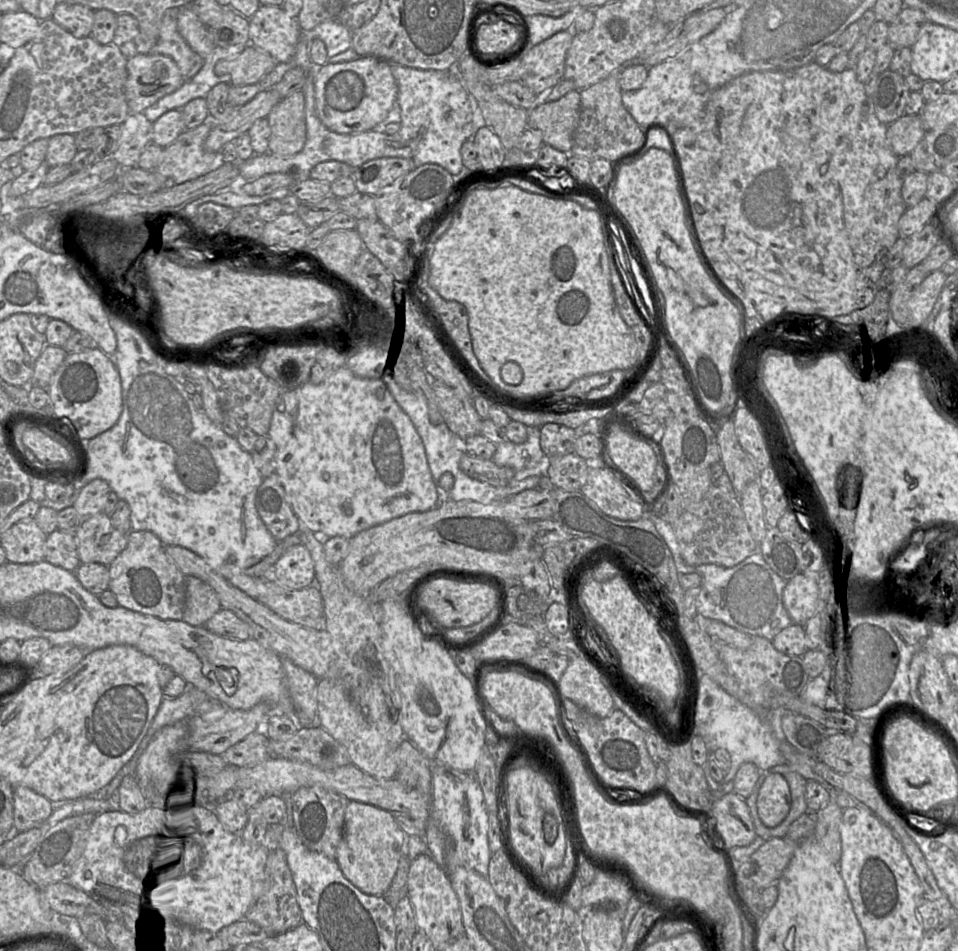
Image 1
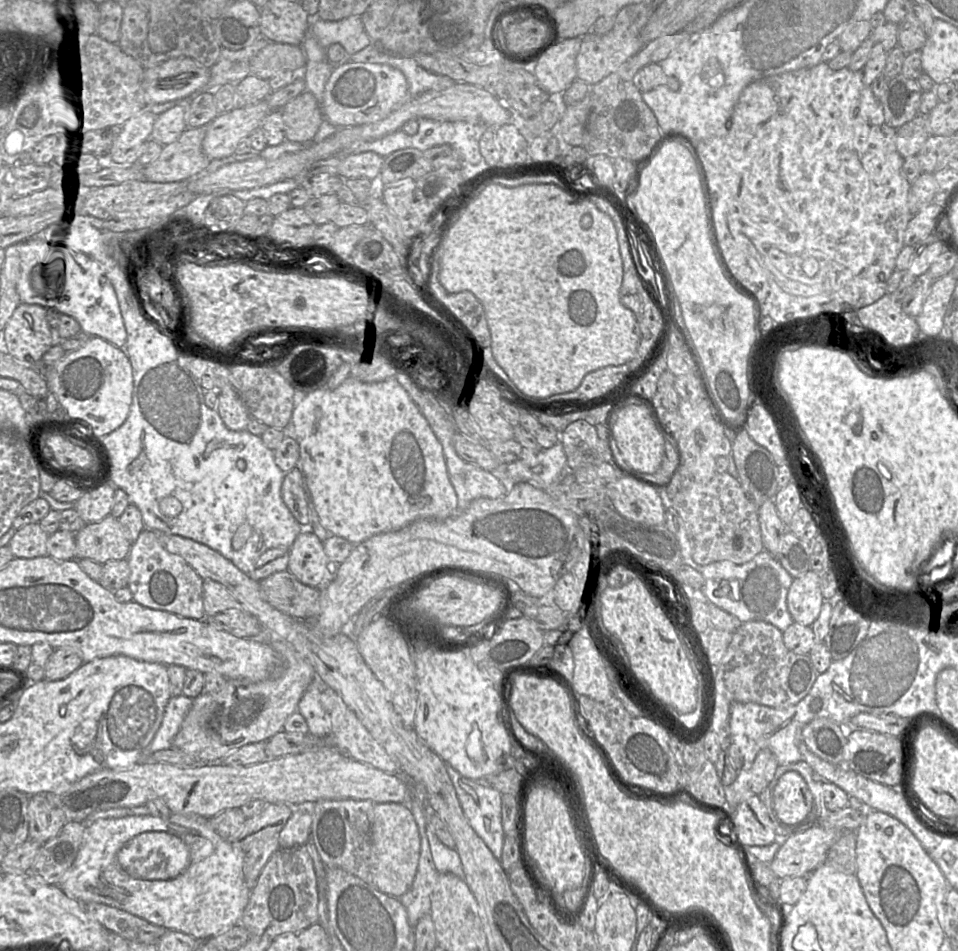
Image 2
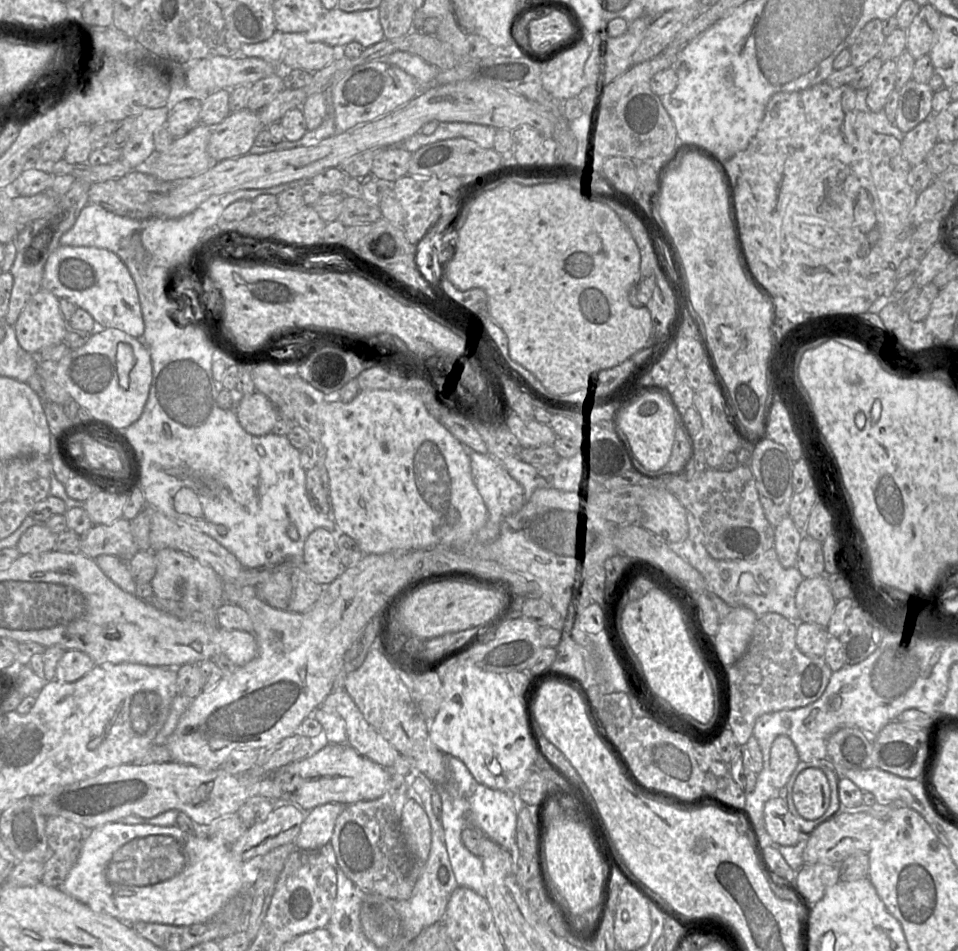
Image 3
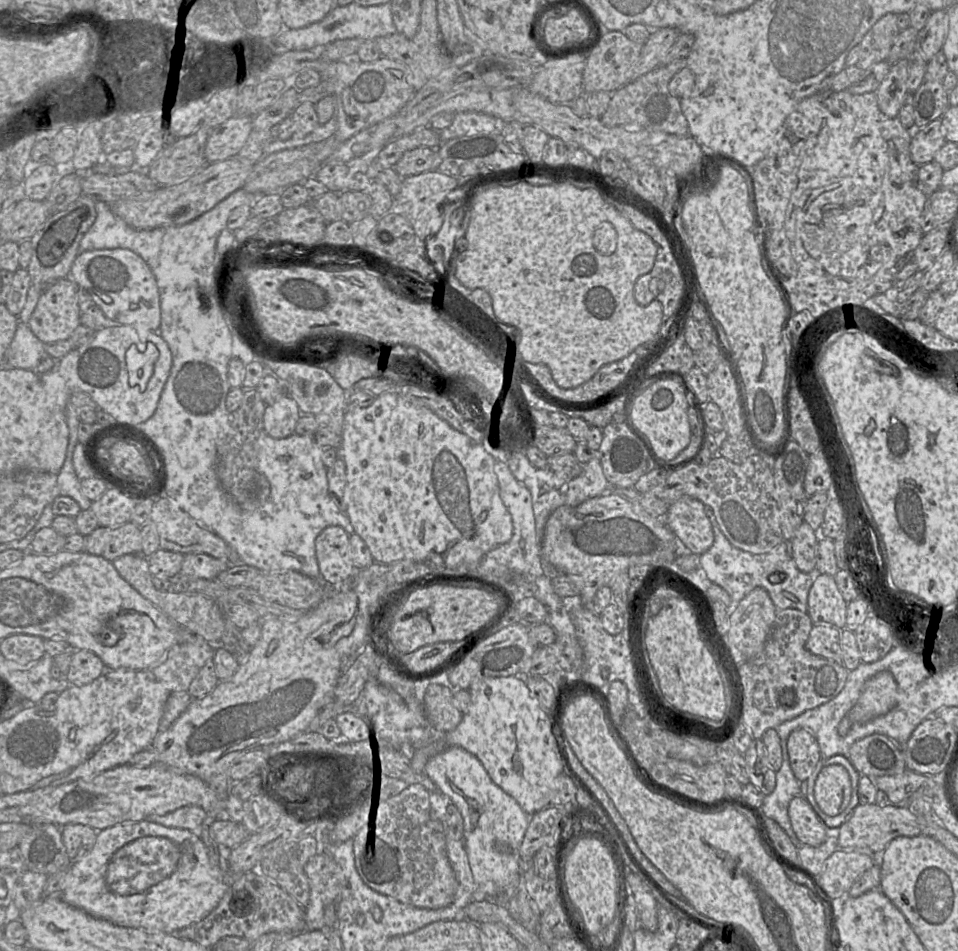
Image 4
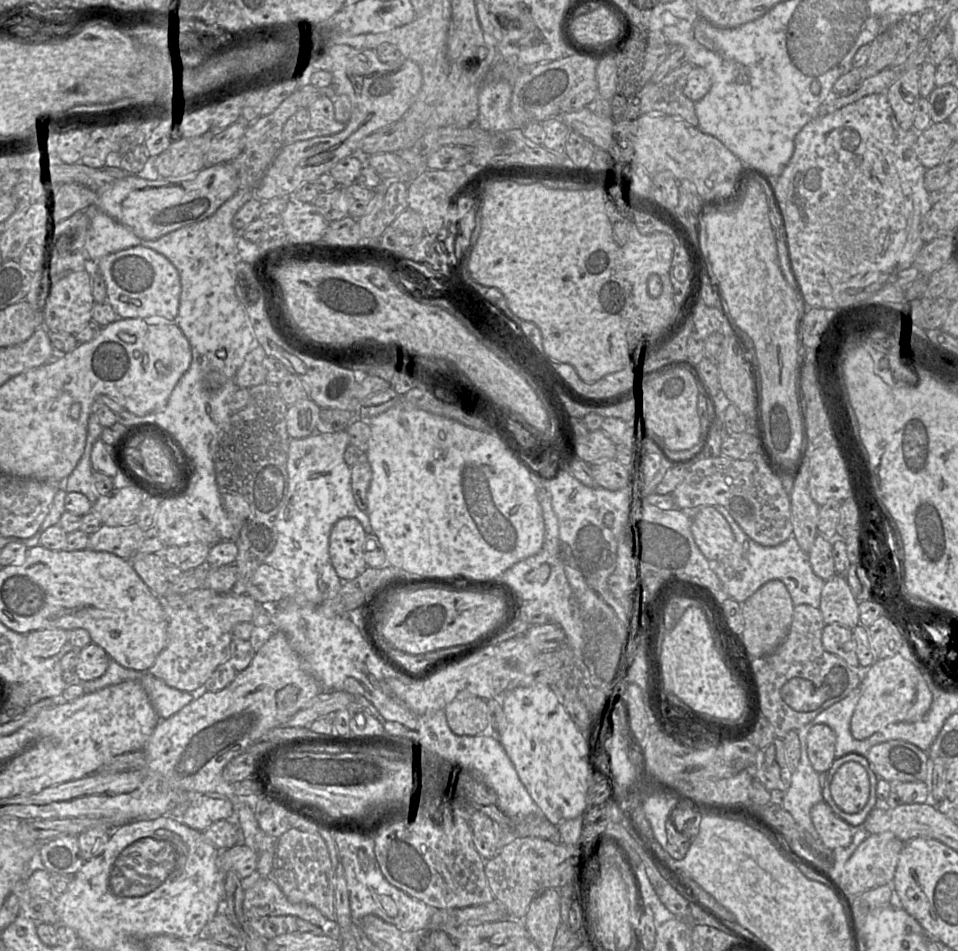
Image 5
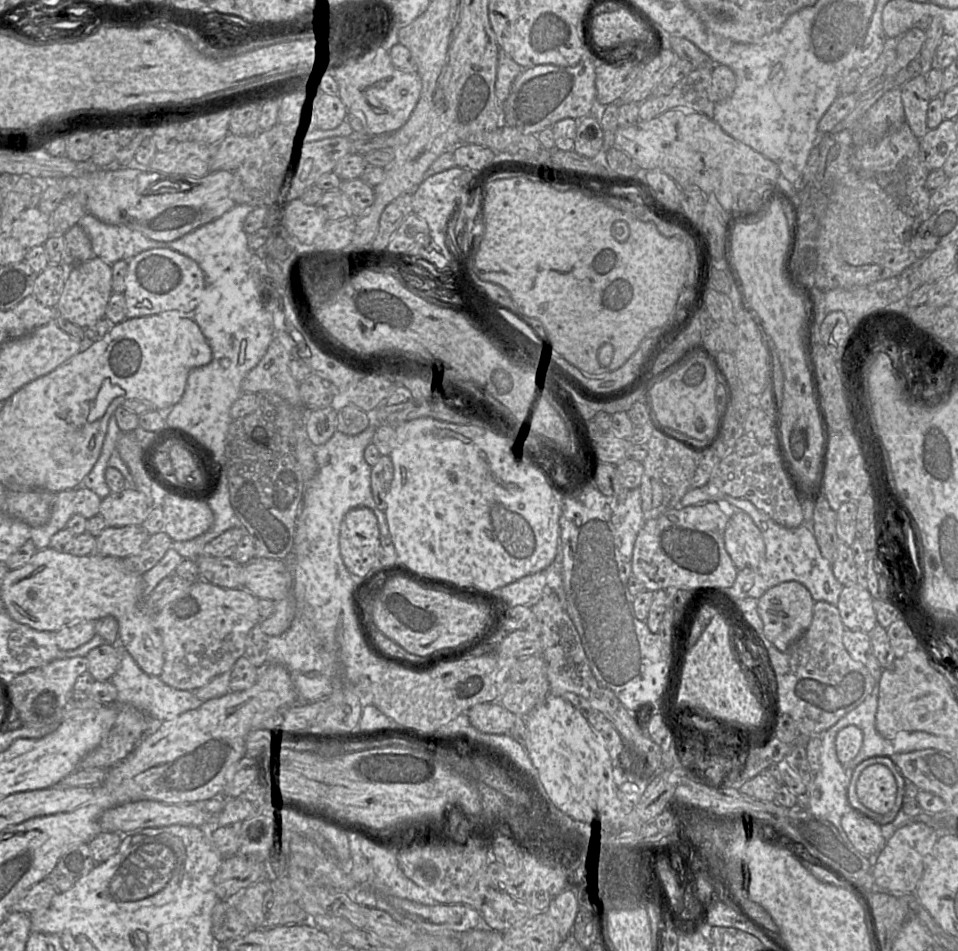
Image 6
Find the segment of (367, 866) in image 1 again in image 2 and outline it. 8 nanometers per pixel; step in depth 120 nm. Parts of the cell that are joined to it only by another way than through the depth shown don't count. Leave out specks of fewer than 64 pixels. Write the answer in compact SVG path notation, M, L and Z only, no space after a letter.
M396 802L376 803L371 826L370 885L400 898L414 882L418 870L420 846L419 828L407 805Z

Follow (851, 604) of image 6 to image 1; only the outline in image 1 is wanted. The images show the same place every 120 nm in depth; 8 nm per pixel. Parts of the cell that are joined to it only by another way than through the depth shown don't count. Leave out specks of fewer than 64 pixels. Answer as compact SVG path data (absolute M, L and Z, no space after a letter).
M801 573L786 582L782 602L792 623L804 627L810 618L822 612L826 601L820 599L813 577Z

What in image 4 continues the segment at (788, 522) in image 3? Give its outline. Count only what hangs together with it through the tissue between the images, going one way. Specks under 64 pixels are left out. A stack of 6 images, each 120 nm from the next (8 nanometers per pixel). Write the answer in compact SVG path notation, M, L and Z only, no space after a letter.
M803 522L790 541L792 557L800 571L810 573L816 568L818 543L816 532Z

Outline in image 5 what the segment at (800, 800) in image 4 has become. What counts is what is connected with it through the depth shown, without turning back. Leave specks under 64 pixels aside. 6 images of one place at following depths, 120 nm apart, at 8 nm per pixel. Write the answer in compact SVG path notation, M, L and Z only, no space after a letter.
M824 801L815 804L810 815L817 835L830 849L846 847L853 842L855 828L838 817Z

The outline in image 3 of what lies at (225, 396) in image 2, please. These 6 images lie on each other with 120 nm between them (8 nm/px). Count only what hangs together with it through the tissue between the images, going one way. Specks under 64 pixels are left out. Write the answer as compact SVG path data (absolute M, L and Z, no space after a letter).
M258 392L243 396L236 406L235 413L241 427L253 436L270 434L279 420L279 412L275 406Z

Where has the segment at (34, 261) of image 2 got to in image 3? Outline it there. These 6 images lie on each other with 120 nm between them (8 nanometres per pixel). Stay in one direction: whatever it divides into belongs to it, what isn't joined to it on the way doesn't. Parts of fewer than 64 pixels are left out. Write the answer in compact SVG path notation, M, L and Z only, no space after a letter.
M60 245L47 259L42 279L42 290L46 290L59 299L67 299L78 308L86 310L100 326L97 332L105 329L117 329L139 339L145 324L137 289L133 278L124 262L115 253L97 247L72 247Z

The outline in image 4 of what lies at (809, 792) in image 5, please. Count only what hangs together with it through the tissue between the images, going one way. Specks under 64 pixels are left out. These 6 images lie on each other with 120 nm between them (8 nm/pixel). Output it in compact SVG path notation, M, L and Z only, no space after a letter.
M784 759L776 772L775 789L765 795L759 809L763 817L777 822L794 844L803 845L798 842L788 816L789 803L796 796L801 796L801 782L793 774L788 759Z

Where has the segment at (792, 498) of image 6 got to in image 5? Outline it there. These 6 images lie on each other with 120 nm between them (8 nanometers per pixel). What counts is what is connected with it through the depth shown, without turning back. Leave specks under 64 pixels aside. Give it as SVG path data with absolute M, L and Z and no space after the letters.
M760 452L745 460L723 455L702 458L687 466L687 475L673 490L676 507L695 511L704 506L723 506L743 532L762 546L776 546L793 536L789 493L793 481L777 474L772 459Z

